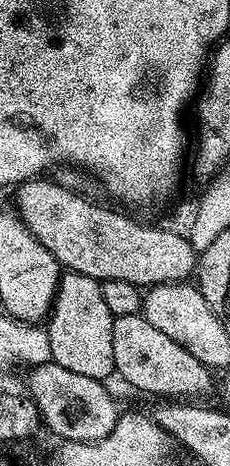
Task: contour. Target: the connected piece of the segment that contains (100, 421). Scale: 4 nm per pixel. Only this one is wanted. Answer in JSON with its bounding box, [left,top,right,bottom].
[26,362,121,441]

